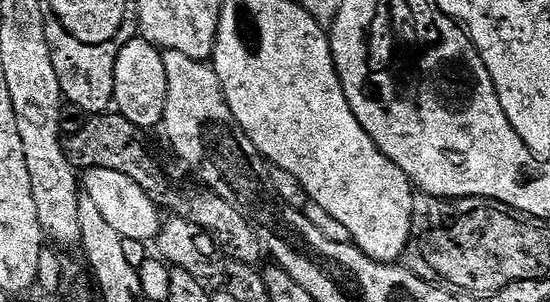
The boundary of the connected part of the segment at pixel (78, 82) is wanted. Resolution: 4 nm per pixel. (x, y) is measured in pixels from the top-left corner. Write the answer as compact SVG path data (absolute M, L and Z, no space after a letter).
M57 19L49 20L48 42L52 47L52 58L58 71L64 100L69 106L77 105L87 115L107 113L114 102L114 67L118 52L115 44L88 46L67 33L66 27Z

